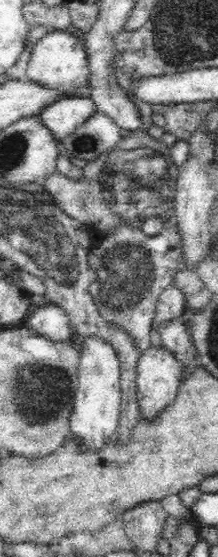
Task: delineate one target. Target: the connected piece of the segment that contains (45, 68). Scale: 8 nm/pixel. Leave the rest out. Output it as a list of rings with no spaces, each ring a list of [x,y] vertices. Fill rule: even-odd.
[[[51,30],[39,39],[31,53],[26,67],[26,77],[30,83],[55,93],[58,98],[87,97],[88,95],[88,68],[86,54],[79,36],[70,30]]]

